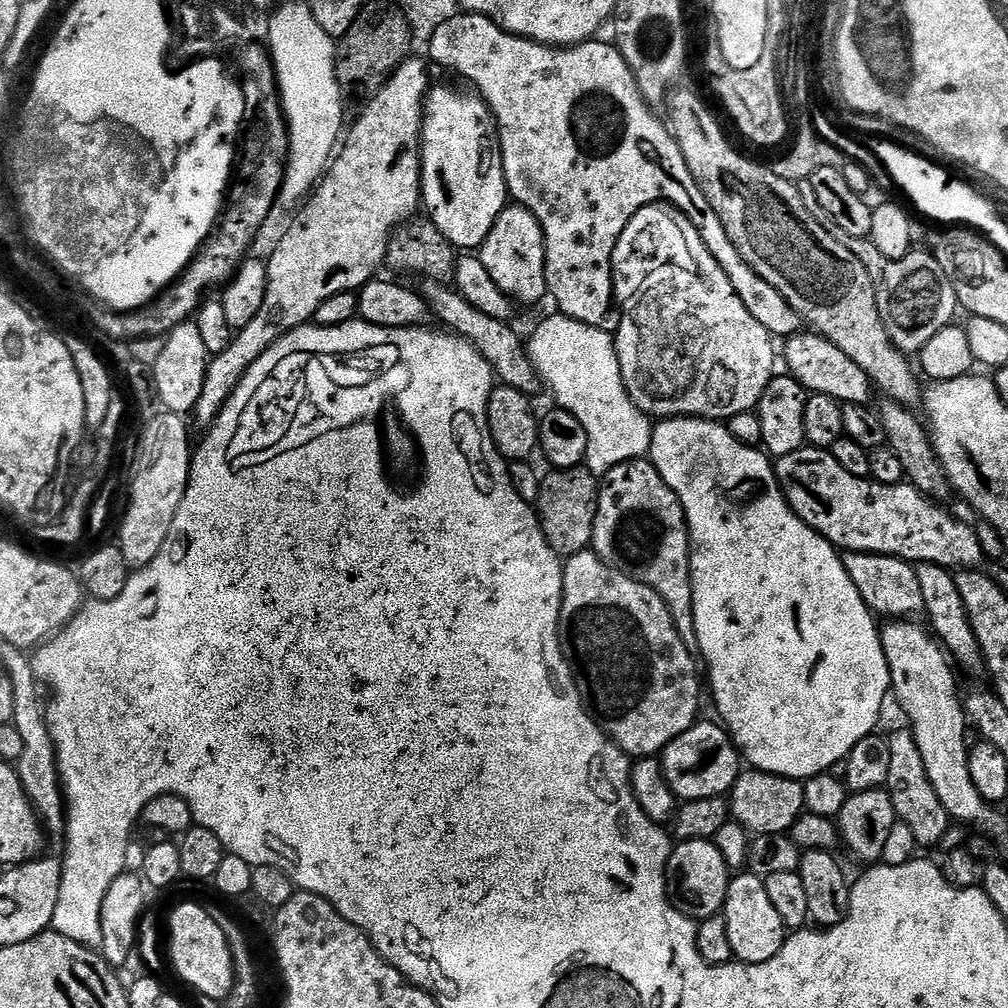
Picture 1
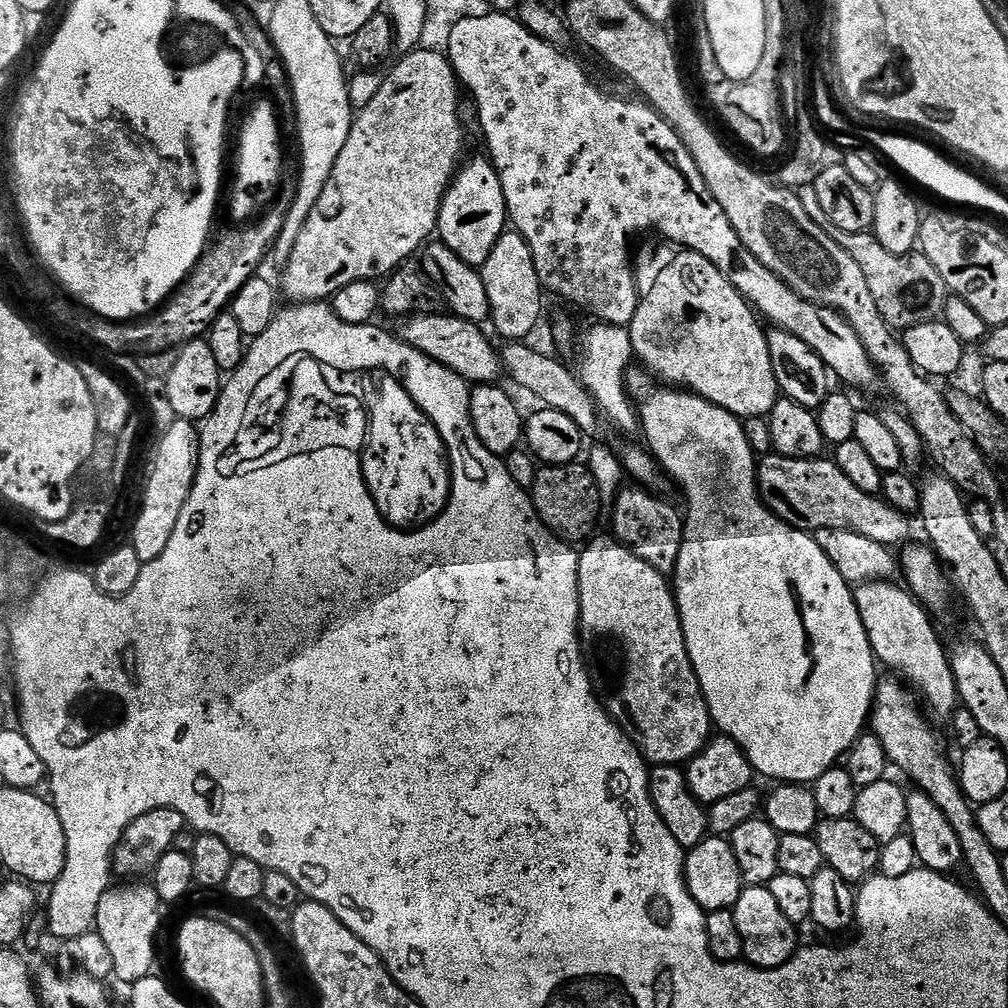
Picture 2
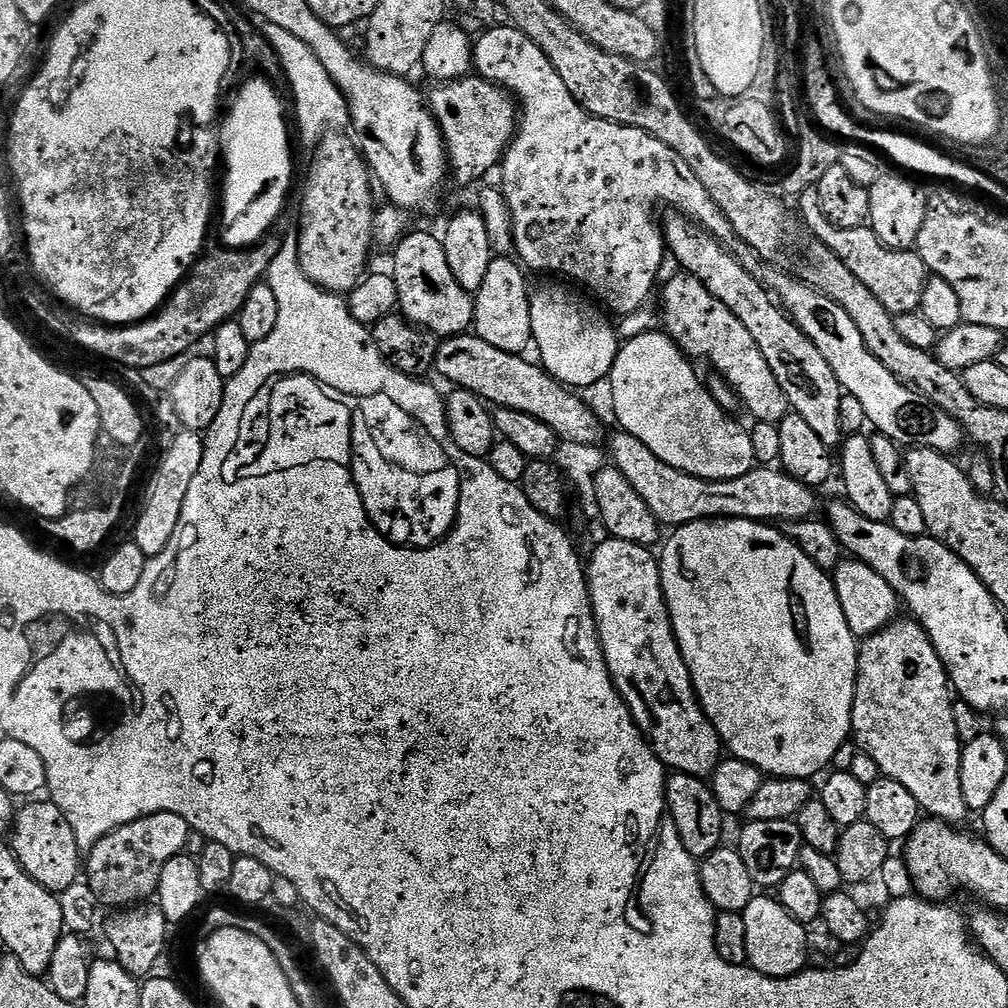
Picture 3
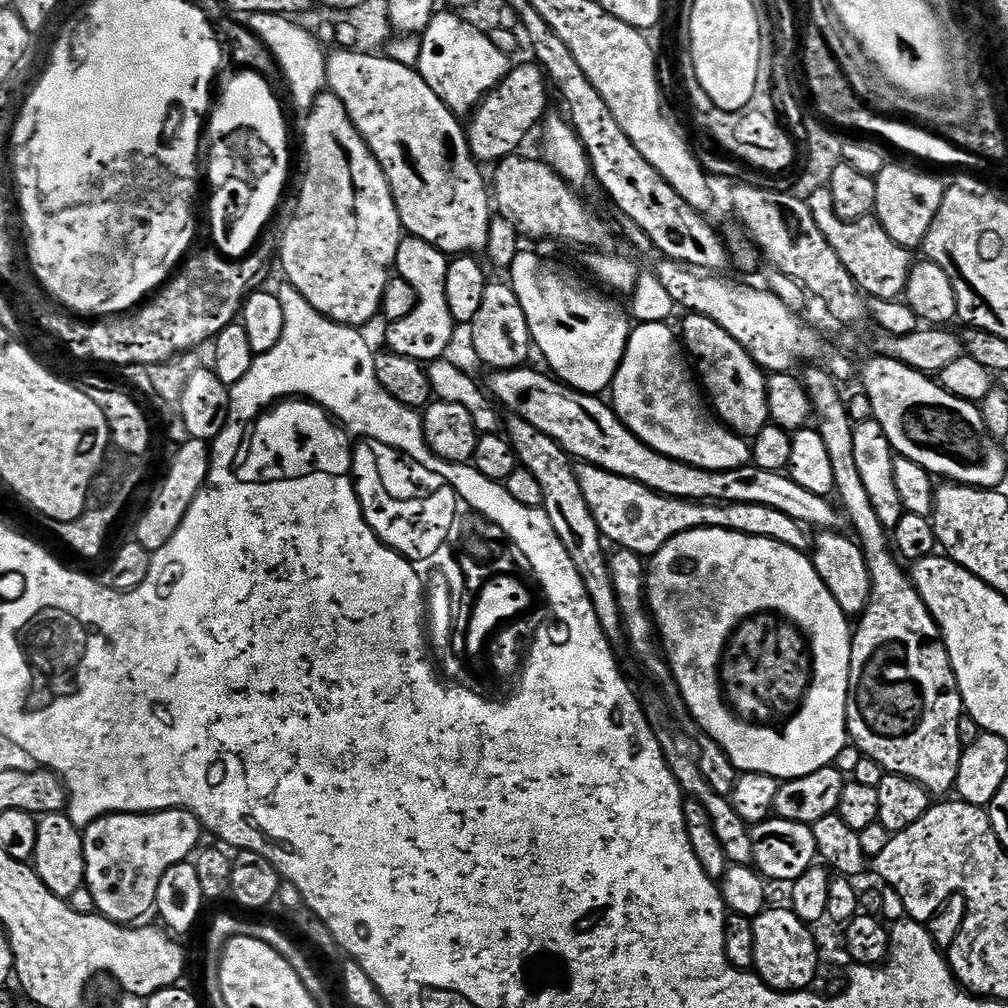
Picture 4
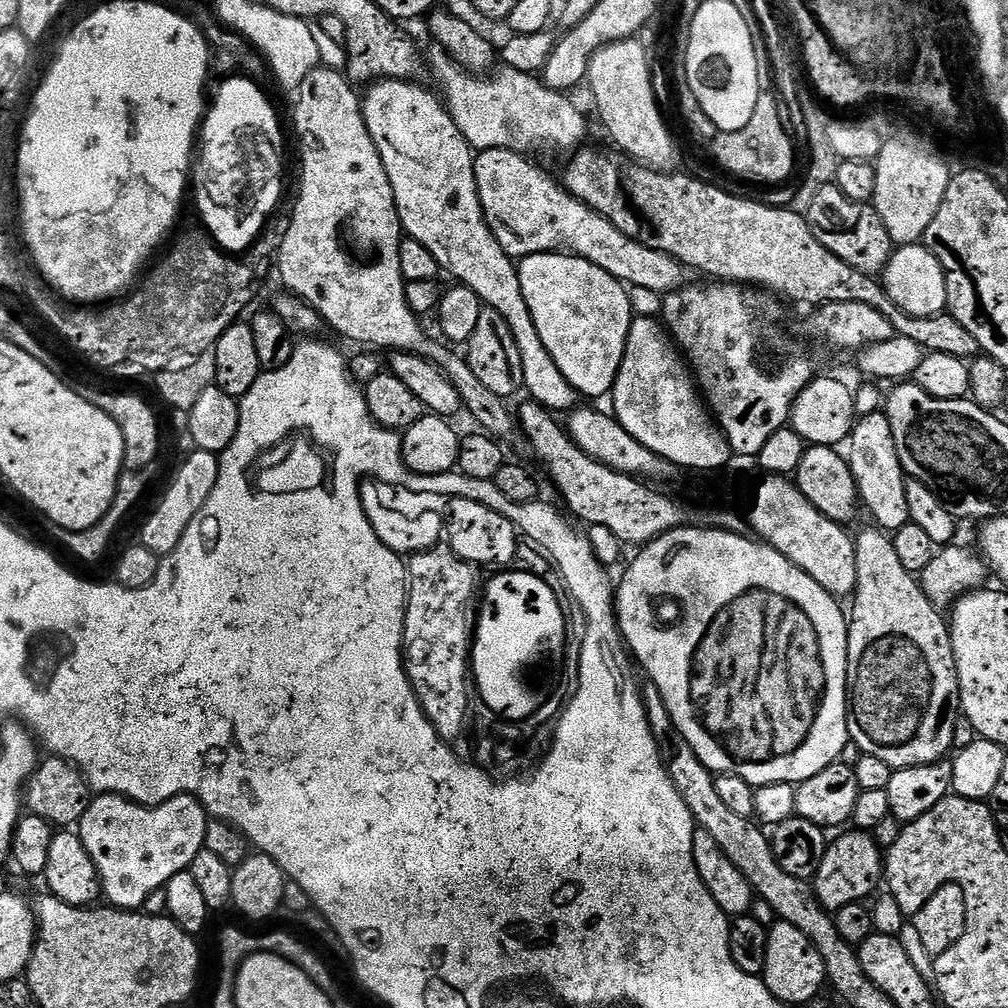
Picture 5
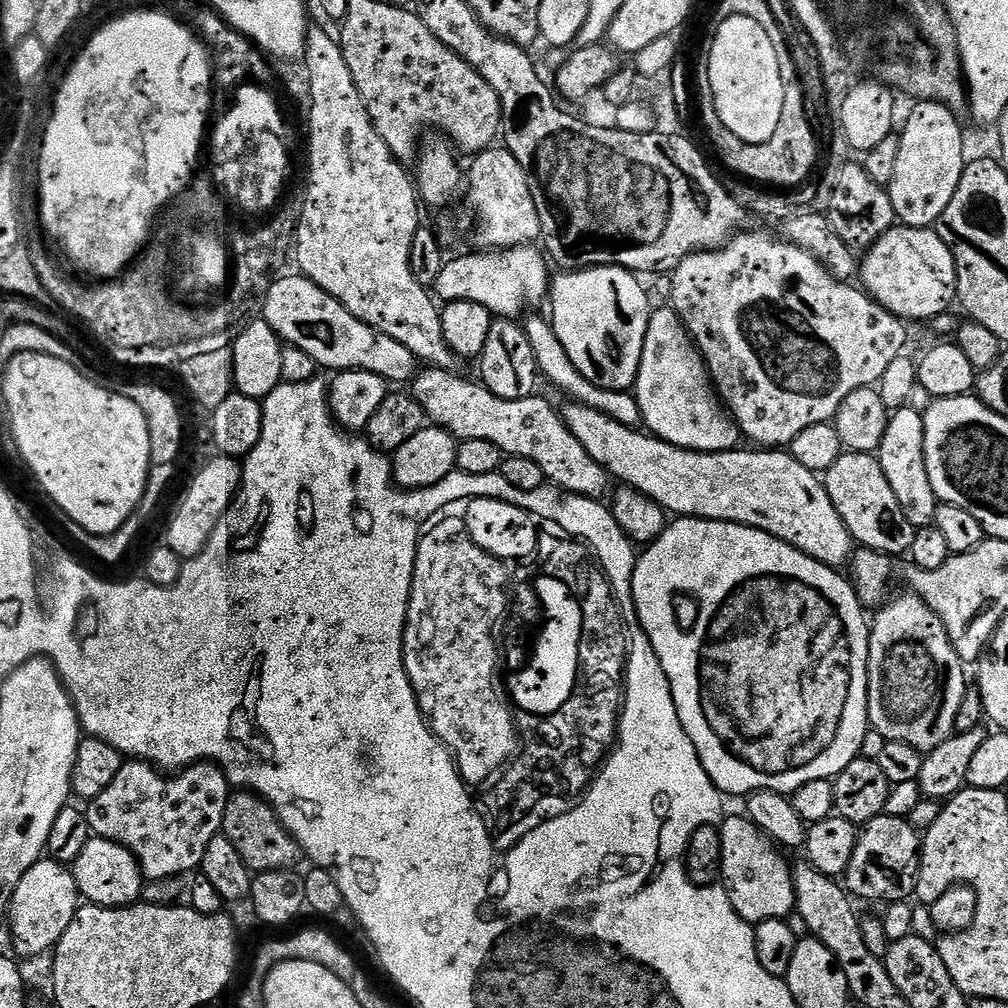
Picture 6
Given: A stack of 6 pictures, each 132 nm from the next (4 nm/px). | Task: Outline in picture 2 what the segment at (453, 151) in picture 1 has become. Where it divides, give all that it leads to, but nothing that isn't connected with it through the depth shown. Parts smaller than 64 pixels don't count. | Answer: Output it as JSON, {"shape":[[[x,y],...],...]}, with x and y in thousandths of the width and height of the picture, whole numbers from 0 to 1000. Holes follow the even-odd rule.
{"shape":[[[483,158],[461,162],[453,170],[437,201],[436,237],[458,256],[458,260],[469,264],[479,264],[486,256],[486,248],[496,239],[496,233],[502,229],[505,221],[502,196],[498,192],[498,181],[492,172],[492,166]]]}

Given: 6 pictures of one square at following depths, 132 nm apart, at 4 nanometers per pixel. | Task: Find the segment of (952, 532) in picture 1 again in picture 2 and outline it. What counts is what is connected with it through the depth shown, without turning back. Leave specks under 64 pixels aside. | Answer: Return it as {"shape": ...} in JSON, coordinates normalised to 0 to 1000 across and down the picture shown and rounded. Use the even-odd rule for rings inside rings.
{"shape":[[[769,450],[757,453],[750,466],[750,482],[758,501],[769,505],[770,500],[774,500],[772,511],[775,516],[806,530],[813,524],[841,526],[882,542],[897,542],[906,535],[905,520],[901,517],[904,515],[898,509],[884,504],[872,491],[864,492],[851,486],[851,482],[835,470],[828,455],[817,455],[789,456]]]}

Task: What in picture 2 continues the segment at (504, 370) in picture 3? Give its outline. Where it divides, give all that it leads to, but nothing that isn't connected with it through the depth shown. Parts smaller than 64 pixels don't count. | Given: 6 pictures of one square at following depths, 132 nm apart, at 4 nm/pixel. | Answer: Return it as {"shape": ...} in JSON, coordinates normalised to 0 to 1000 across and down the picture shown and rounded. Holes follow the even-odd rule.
{"shape":[[[447,312],[432,313],[406,313],[395,328],[396,336],[402,341],[411,343],[431,359],[450,367],[457,375],[469,382],[486,381],[495,378],[498,373],[497,352],[488,346],[486,338],[480,334],[481,326],[474,321],[467,321]]]}

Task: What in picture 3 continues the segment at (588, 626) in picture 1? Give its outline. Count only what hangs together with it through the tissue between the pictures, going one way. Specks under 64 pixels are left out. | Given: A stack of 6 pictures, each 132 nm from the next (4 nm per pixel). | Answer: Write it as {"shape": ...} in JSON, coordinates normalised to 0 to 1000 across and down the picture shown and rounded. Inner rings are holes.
{"shape":[[[606,534],[586,545],[587,557],[582,557],[581,574],[583,576],[583,590],[587,592],[587,611],[591,615],[591,630],[595,633],[595,644],[599,646],[599,656],[603,662],[603,668],[607,671],[607,677],[610,679],[612,687],[621,696],[621,700],[627,709],[627,715],[634,720],[635,727],[643,733],[649,748],[659,757],[660,763],[667,766],[685,768],[686,770],[702,772],[710,765],[715,756],[716,747],[714,747],[714,742],[716,746],[716,735],[712,724],[703,716],[702,711],[698,709],[698,703],[694,701],[694,694],[690,690],[690,683],[687,679],[687,670],[681,661],[678,649],[675,648],[675,638],[671,636],[671,627],[667,624],[667,611],[663,608],[663,598],[659,592],[659,582],[655,572],[655,558],[649,551],[649,548],[647,552],[647,547],[646,543],[638,540],[621,538],[620,536],[608,536]]]}

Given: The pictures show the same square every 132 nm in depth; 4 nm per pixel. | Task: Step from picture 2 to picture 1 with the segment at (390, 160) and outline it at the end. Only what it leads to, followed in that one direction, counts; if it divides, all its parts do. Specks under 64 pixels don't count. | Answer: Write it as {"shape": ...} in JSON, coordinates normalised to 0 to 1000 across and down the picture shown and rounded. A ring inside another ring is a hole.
{"shape":[[[412,58],[399,61],[395,69],[379,85],[379,89],[360,104],[361,112],[353,124],[340,136],[339,146],[332,152],[327,166],[313,184],[305,200],[297,207],[296,216],[291,217],[288,228],[273,239],[270,255],[265,255],[266,287],[260,300],[260,308],[248,318],[248,323],[237,326],[231,332],[228,343],[220,351],[209,354],[204,367],[204,379],[200,379],[200,391],[196,394],[192,416],[201,423],[208,423],[232,391],[236,379],[244,367],[276,335],[294,325],[300,325],[313,314],[319,300],[340,290],[350,290],[361,285],[382,261],[385,238],[389,231],[414,213],[413,205],[419,202],[417,192],[417,125],[421,113],[421,101],[427,90],[425,71],[421,63]]]}

